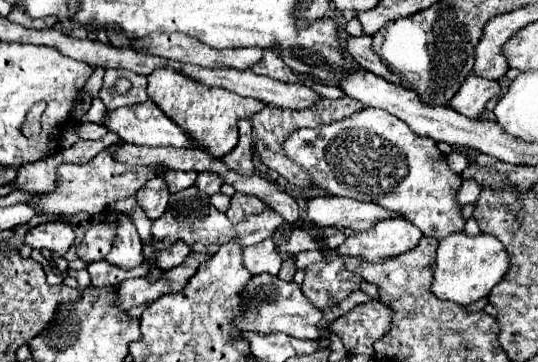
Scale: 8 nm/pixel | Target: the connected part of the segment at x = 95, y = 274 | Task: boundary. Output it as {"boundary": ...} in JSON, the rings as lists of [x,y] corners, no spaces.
{"boundary":[[[106,260],[92,262],[92,264],[88,266],[88,272],[90,272],[90,278],[92,278],[92,286],[96,286],[96,288],[114,286],[114,284],[120,284],[122,280],[126,280],[126,278],[138,276],[138,274],[134,274],[134,270],[116,268],[116,266],[108,264]]]}

